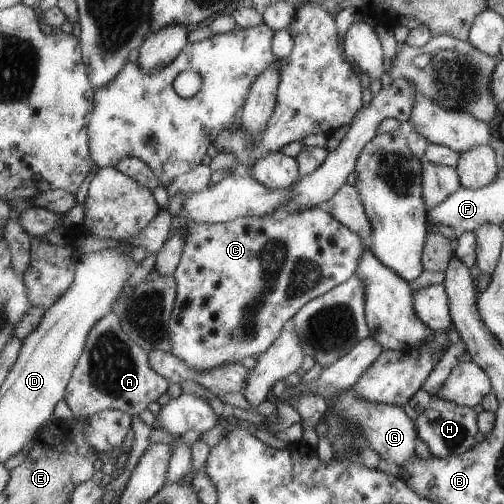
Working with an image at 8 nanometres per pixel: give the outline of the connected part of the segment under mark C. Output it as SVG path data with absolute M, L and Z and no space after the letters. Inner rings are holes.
M325 206L307 208L303 210L303 212L295 212L295 214L288 214L284 211L279 211L278 213L273 213L271 215L266 215L263 217L239 217L235 220L223 222L221 224L215 223L203 223L203 222L195 222L195 220L187 220L187 218L181 218L181 216L172 216L173 217L173 231L171 232L171 236L173 236L173 232L177 232L180 228L185 228L185 240L187 240L187 244L185 244L185 250L183 250L183 256L177 270L175 271L175 280L177 280L177 300L176 306L174 308L174 314L170 320L170 330L171 330L171 340L173 340L173 349L172 352L175 356L178 356L183 360L183 362L187 362L189 366L193 366L193 368L197 368L197 370L211 370L211 368L217 368L218 366L223 366L223 364L229 363L239 363L243 358L247 358L247 356L252 356L254 358L260 357L262 354L265 354L273 343L282 335L282 330L285 326L288 325L289 322L292 321L292 318L305 306L307 303L310 303L311 300L321 296L322 294L328 293L332 288L338 287L340 284L347 282L355 273L358 272L359 264L361 264L361 259L363 256L363 252L365 252L365 248L368 246L367 241L362 237L357 236L355 232L353 232L350 228L347 228L347 225L341 224L335 216L333 216L330 211Z

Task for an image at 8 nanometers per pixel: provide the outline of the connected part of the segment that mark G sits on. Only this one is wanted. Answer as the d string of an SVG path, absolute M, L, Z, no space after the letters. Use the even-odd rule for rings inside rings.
M351 386L349 390L345 390L341 394L335 394L333 398L329 398L327 404L331 410L335 410L339 416L343 416L343 420L355 420L355 424L359 424L359 428L363 428L367 440L371 442L375 452L382 459L403 467L417 454L417 438L420 436L418 435L416 420L411 420L403 407L365 400L363 396L359 396L355 392L355 386Z

